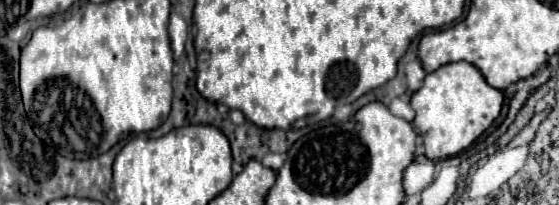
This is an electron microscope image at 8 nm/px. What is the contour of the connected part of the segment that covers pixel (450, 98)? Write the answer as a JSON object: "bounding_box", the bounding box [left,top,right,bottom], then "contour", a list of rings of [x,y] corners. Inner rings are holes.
{"bounding_box":[411,63,503,159],"contour":[[[447,63],[433,73],[427,73],[419,91],[411,97],[415,109],[413,125],[419,127],[427,159],[447,159],[465,151],[501,113],[503,93],[483,79],[471,63]]]}

